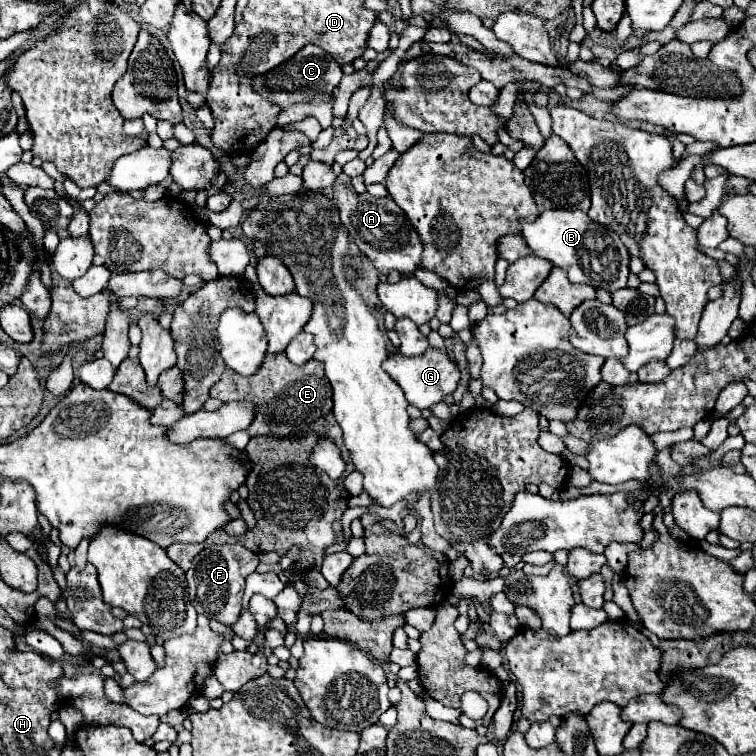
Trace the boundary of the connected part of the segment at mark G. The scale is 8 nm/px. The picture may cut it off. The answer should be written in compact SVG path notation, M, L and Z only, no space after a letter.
M430 348L430 350L426 350L426 354L414 356L414 358L394 354L386 360L384 370L392 376L392 380L398 382L398 386L404 390L406 400L412 406L416 406L418 410L424 410L424 408L430 408L430 406L438 404L444 396L448 396L456 390L458 380L460 380L458 366L450 362L446 352L440 352L440 350L434 350L434 348Z

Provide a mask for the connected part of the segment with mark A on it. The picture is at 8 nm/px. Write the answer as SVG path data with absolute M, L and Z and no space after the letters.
M336 186L334 190L336 206L340 210L340 220L346 226L352 242L360 248L360 252L370 258L370 262L382 272L398 270L400 274L412 274L418 268L422 256L422 242L408 222L404 212L394 204L392 198L376 198L366 194L356 194L344 186Z

